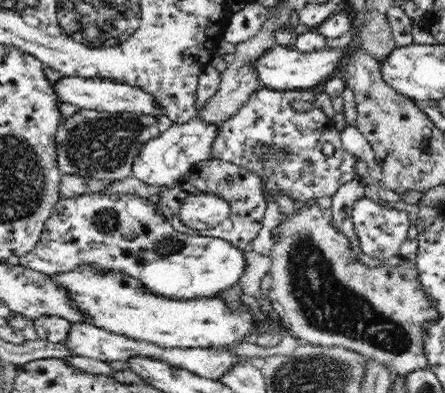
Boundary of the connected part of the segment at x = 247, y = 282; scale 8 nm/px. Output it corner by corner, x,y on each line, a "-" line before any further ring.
248,249
246,251
242,251
242,257
244,257
244,271
242,272
242,275
240,275
240,279
236,286
241,289
241,293
252,296
257,301
266,298
261,293
260,286
262,278
264,278
264,276
266,276
270,271
270,256
260,256
254,253
254,251

